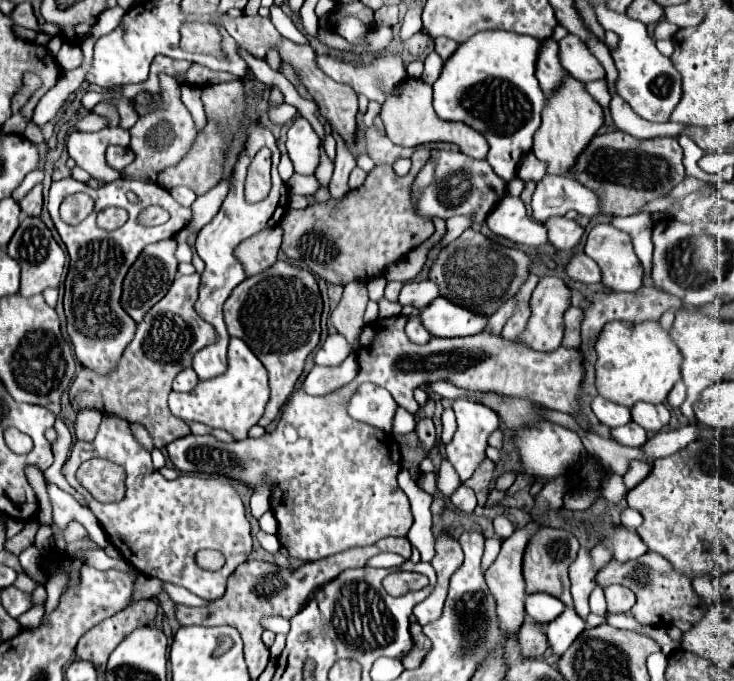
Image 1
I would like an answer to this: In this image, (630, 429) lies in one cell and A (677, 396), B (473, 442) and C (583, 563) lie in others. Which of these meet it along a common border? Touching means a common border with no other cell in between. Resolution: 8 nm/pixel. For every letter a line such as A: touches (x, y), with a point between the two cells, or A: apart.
A: apart
B: apart
C: apart

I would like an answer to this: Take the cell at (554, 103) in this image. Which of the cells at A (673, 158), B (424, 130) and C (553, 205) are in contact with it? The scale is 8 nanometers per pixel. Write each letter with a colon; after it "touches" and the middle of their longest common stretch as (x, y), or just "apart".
A: touches (580, 153)
B: apart
C: touches (557, 174)

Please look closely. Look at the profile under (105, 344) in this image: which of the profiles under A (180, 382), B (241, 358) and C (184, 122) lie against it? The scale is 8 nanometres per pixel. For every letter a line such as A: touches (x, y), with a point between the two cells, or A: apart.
A: apart
B: apart
C: touches (138, 180)

